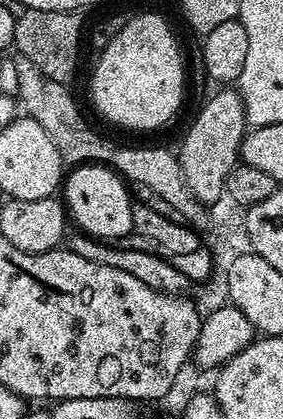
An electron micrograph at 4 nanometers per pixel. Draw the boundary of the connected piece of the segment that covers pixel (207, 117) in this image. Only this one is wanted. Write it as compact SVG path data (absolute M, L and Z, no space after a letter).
M234 88L215 90L218 91L199 108L194 123L182 138L182 147L176 150L184 180L194 199L203 204L213 204L222 198L231 170L239 165L242 137L248 129L241 93Z

